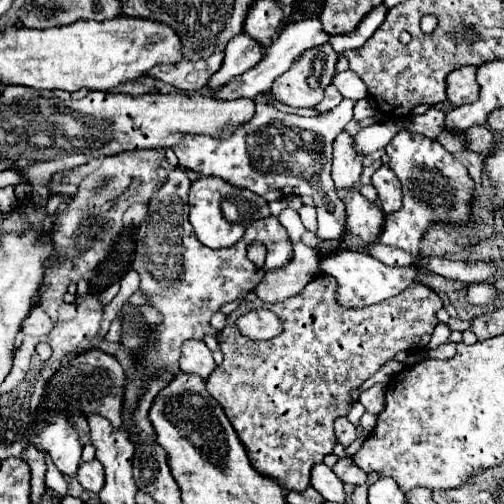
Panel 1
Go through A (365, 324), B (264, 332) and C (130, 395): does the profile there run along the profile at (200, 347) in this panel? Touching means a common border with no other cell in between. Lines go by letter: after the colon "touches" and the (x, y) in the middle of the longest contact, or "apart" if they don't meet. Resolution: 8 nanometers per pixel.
A: touches (211, 373)
B: apart
C: touches (181, 351)

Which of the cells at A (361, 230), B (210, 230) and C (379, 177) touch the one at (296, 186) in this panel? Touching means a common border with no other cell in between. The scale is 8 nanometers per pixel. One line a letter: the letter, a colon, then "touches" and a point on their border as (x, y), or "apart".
A: touches (345, 220)
B: touches (235, 185)
C: apart

